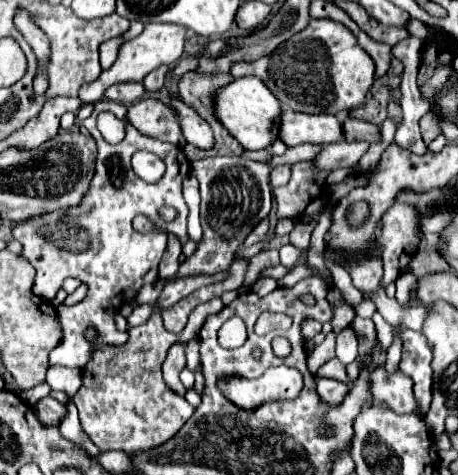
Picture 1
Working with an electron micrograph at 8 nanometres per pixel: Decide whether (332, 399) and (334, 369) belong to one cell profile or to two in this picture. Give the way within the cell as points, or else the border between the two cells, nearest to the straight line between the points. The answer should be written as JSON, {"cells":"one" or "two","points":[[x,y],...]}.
{"cells":"two","points":[[316,378],[336,379],[337,381],[342,381],[350,384]]}

